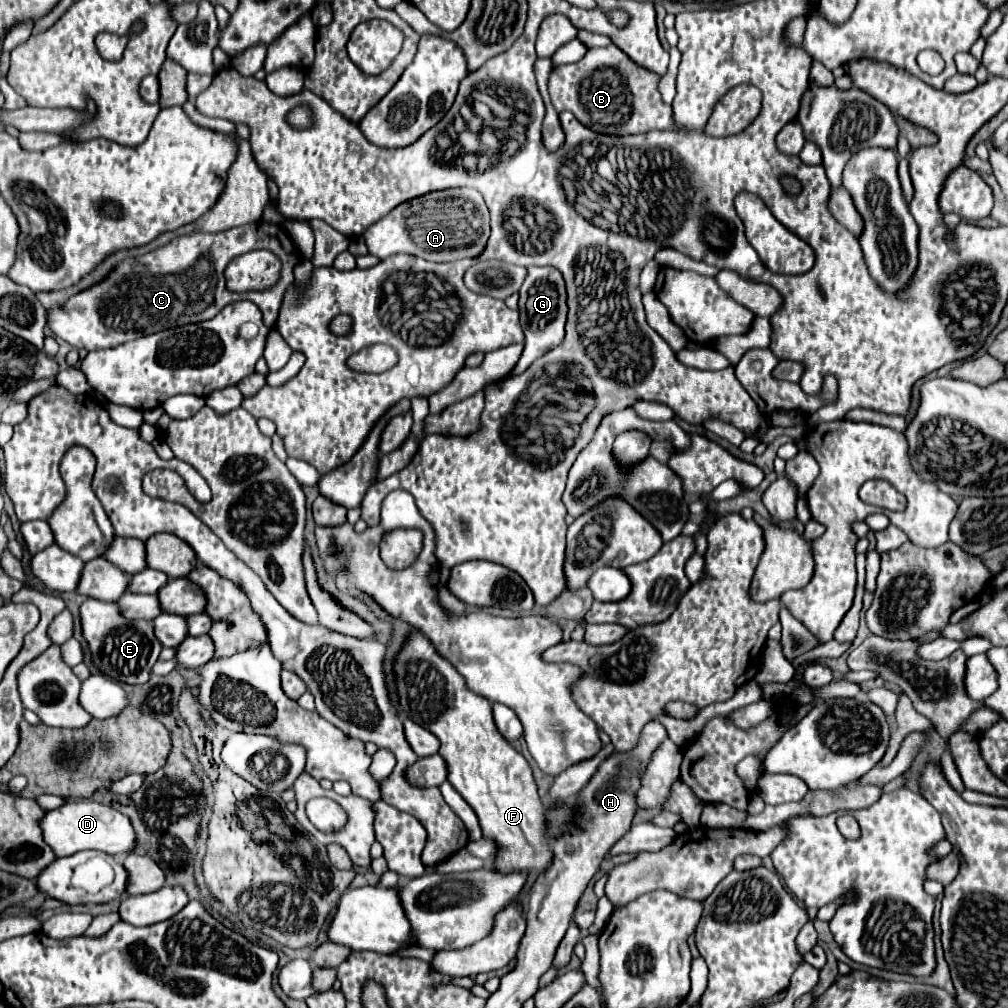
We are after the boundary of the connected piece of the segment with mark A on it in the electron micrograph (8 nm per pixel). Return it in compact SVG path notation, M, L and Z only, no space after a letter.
M455 187L433 191L395 207L387 217L365 231L369 253L387 259L397 253L409 253L427 261L455 261L475 257L489 239L489 209L483 195L473 187Z

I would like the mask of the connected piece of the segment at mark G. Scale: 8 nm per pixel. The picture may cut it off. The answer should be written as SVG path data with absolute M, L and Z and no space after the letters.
M529 267L525 283L519 291L519 315L521 315L521 327L525 333L525 349L517 363L517 367L511 371L511 375L523 373L537 357L545 355L553 347L557 347L565 337L565 321L567 321L567 293L563 277L553 267Z

